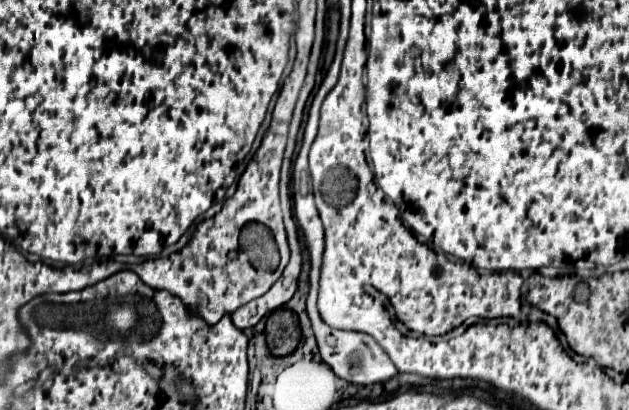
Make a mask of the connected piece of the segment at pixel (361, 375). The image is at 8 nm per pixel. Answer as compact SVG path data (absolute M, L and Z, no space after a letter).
M314 298L308 300L306 304L306 312L310 316L310 322L312 322L312 328L314 328L314 336L316 336L316 342L318 342L318 350L320 350L320 356L322 360L334 370L334 374L346 382L352 382L352 384L376 384L376 382L386 382L390 378L394 378L398 374L396 366L388 360L386 352L376 344L376 340L368 334L348 334L348 332L342 332L342 330L334 330L330 326L326 326L320 316L318 316L318 310L316 310L316 302Z

